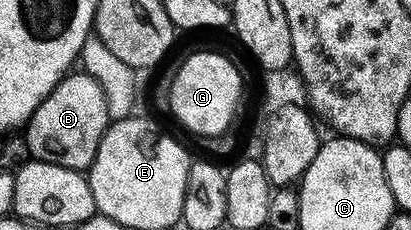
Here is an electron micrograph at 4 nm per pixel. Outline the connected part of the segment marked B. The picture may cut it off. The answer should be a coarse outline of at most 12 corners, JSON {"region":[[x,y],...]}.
{"region":[[72,74],[25,129],[30,159],[89,173],[108,93]]}

